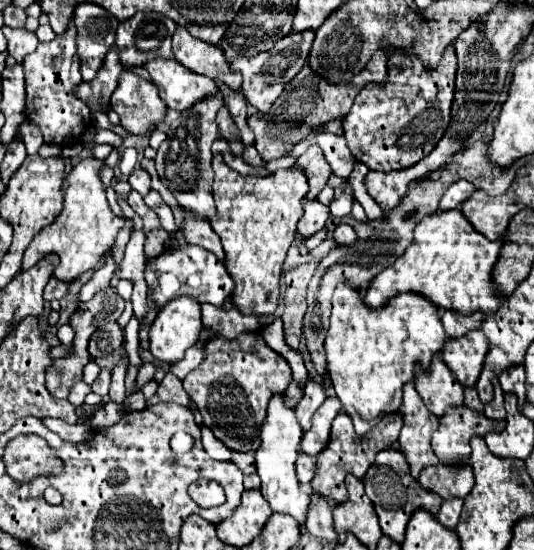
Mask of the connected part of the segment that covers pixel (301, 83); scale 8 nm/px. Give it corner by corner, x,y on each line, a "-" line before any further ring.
305,65
305,69
285,87
285,93
281,93
281,97
273,103
273,109
267,115
253,115
249,119
249,127
255,133
255,149
259,151
263,161
271,161
271,159
281,159
287,153
293,151
293,147
305,139
305,133
313,127
321,127
329,121
335,119
343,119
353,105
355,95
359,95
361,87
353,85
331,85
325,83
317,73
313,73
309,69
309,65

